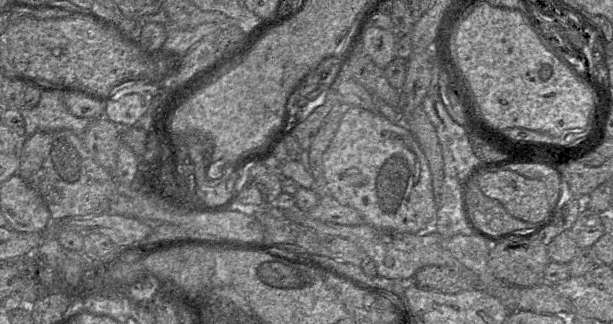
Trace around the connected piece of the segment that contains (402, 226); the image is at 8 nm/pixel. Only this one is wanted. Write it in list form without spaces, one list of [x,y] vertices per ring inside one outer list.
[[[346,107],[339,126],[322,155],[325,192],[340,204],[357,210],[363,223],[399,232],[423,233],[433,224],[437,205],[428,161],[408,128],[394,124],[377,111]]]

